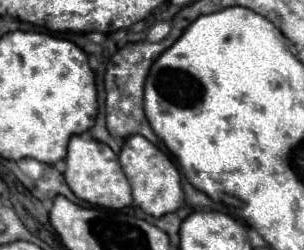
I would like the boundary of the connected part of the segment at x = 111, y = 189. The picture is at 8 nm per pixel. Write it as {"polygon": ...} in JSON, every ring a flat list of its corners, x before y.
{"polygon":[[73,136,69,140,69,150,67,150,67,170,65,170,65,180,73,194,91,204,91,206,101,206,101,208,111,208,111,210,121,210,131,206,131,186,119,166,117,154,113,150,97,140,83,140,81,136]]}

